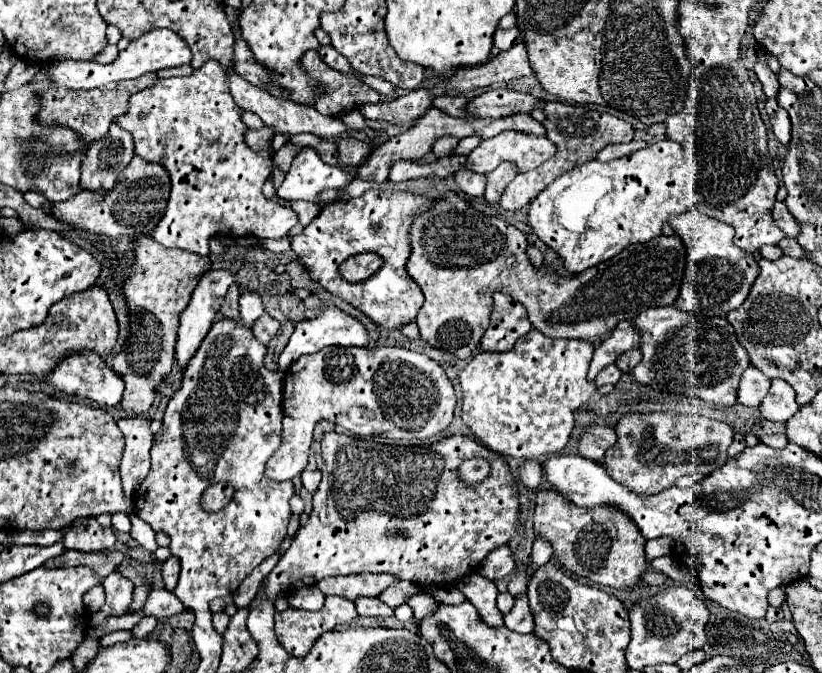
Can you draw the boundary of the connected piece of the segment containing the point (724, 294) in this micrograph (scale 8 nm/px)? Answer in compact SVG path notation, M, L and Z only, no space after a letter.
M697 209L685 211L681 215L673 215L669 219L675 233L687 245L687 257L693 263L705 265L687 265L685 281L681 293L675 301L675 307L685 313L701 313L707 317L725 317L729 311L739 307L759 275L759 265L751 253L739 249L733 243L733 229L727 223L711 219Z

